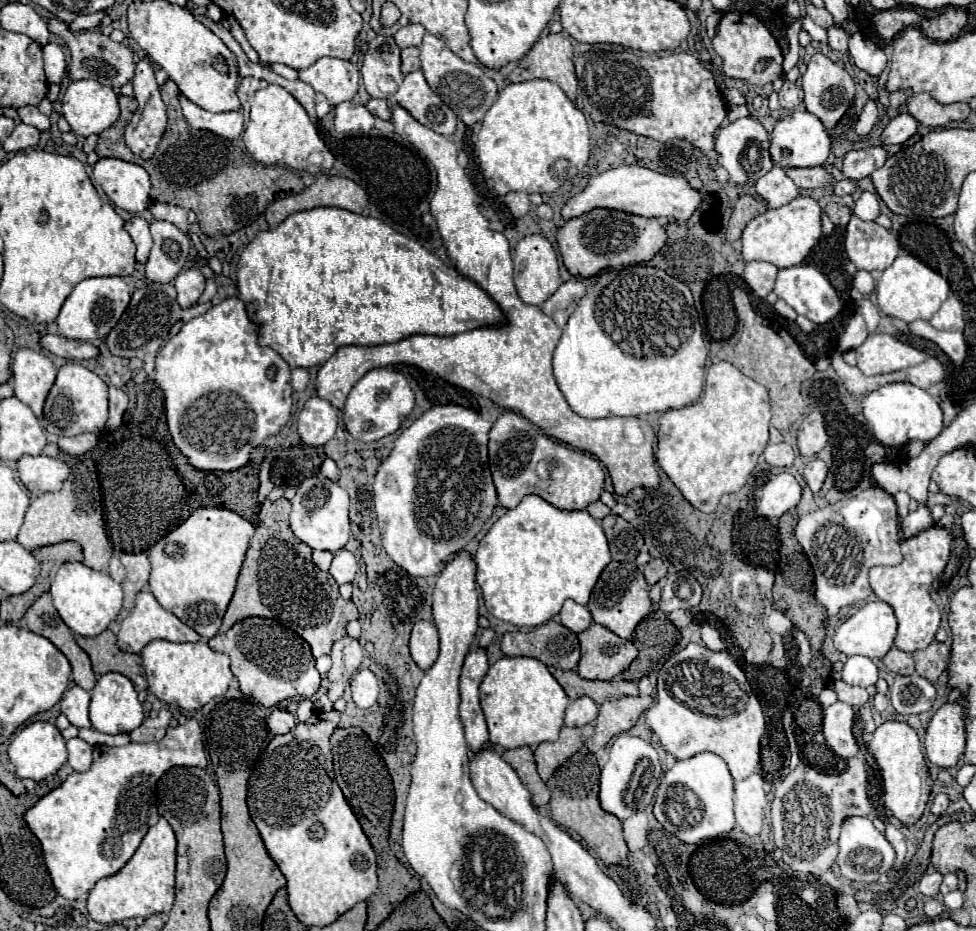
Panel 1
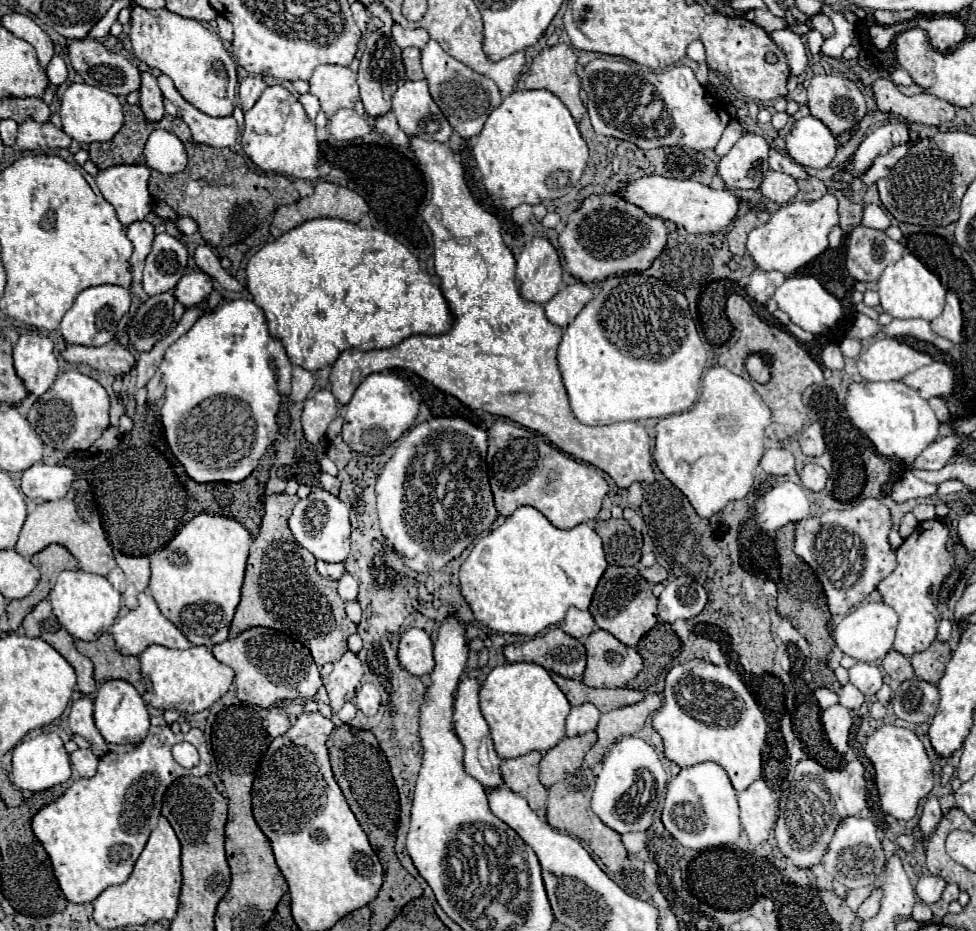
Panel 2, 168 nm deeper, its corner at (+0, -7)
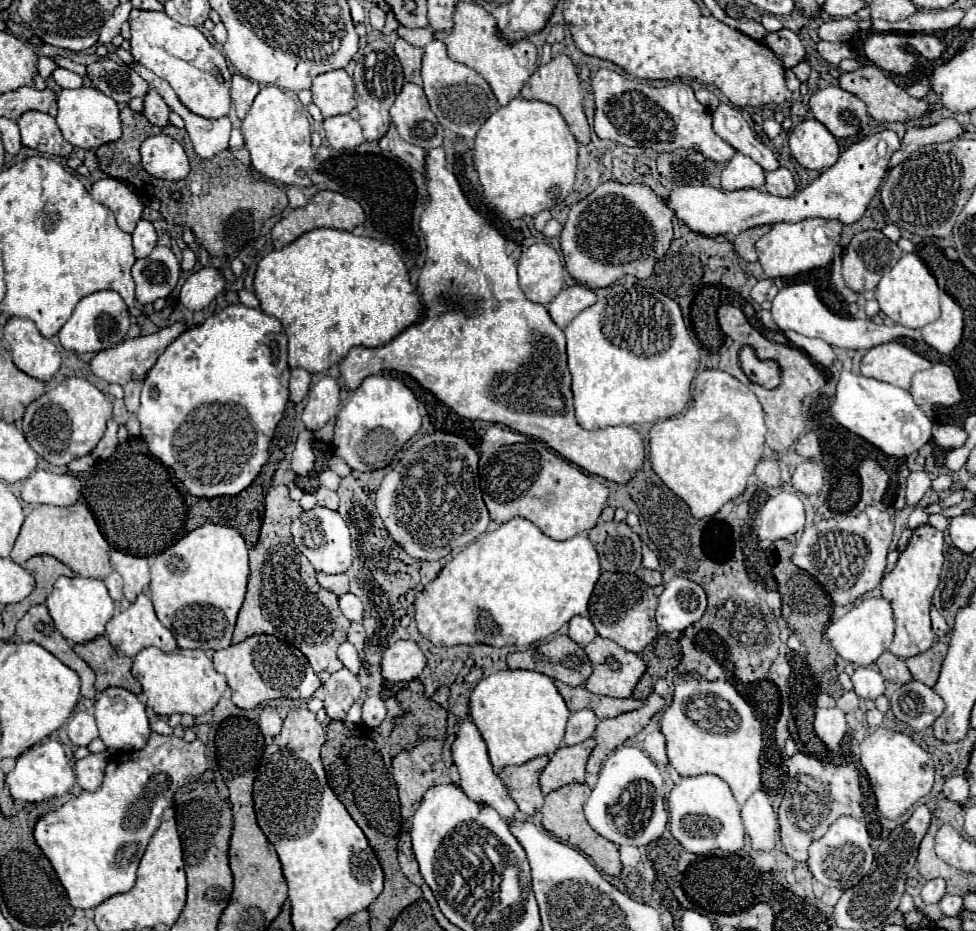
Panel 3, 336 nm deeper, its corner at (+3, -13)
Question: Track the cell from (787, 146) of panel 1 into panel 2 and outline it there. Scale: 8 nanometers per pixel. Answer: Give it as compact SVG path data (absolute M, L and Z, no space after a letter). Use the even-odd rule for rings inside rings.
M806 116L786 136L786 152L806 168L826 168L836 156L836 138L818 118Z

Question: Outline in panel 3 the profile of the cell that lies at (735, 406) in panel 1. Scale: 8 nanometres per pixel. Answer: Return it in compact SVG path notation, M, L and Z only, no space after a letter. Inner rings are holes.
M703 370L695 378L693 402L681 414L657 422L649 430L651 466L655 474L691 508L695 518L707 518L723 504L743 494L747 478L763 456L765 422L757 396L727 372Z

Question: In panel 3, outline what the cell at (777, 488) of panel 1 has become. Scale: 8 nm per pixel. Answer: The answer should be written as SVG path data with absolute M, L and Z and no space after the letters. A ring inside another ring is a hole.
M779 492L757 512L753 530L759 540L791 538L805 526L805 508L797 492Z

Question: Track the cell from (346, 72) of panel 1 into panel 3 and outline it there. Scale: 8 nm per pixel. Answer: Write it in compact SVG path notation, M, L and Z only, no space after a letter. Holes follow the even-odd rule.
M331 70L313 78L313 102L321 108L323 118L349 114L355 108L355 86L345 70Z

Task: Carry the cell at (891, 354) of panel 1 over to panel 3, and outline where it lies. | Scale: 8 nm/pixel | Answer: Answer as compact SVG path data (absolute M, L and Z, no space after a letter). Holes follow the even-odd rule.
M901 342L879 344L861 358L861 374L909 390L915 372L933 366Z

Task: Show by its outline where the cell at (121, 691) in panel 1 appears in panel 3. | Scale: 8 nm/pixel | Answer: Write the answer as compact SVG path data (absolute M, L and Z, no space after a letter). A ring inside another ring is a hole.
M107 688L99 694L95 702L95 720L99 726L99 738L105 742L111 754L141 750L147 744L151 734L145 704L139 702L137 696L125 688Z

